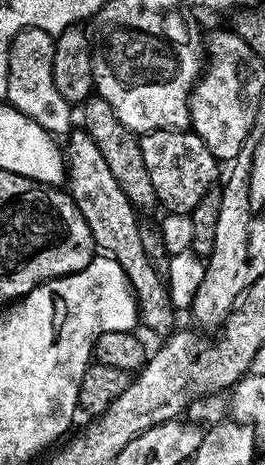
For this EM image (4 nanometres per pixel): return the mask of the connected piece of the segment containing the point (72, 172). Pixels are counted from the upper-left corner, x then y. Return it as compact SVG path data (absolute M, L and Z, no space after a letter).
M74 129L65 140L64 158L68 184L70 183L68 194L80 209L84 221L88 221L95 248L115 259L120 269L124 269L134 297L138 300L141 322L152 330L169 332L175 326L176 314L175 307L170 303L169 289L163 276L158 276L158 271L142 244L142 231L138 228L137 219L139 216L128 197L124 197L124 189L116 185L116 177L112 177L112 169L108 169L104 153L100 153L96 141L92 141L92 137L84 129Z

